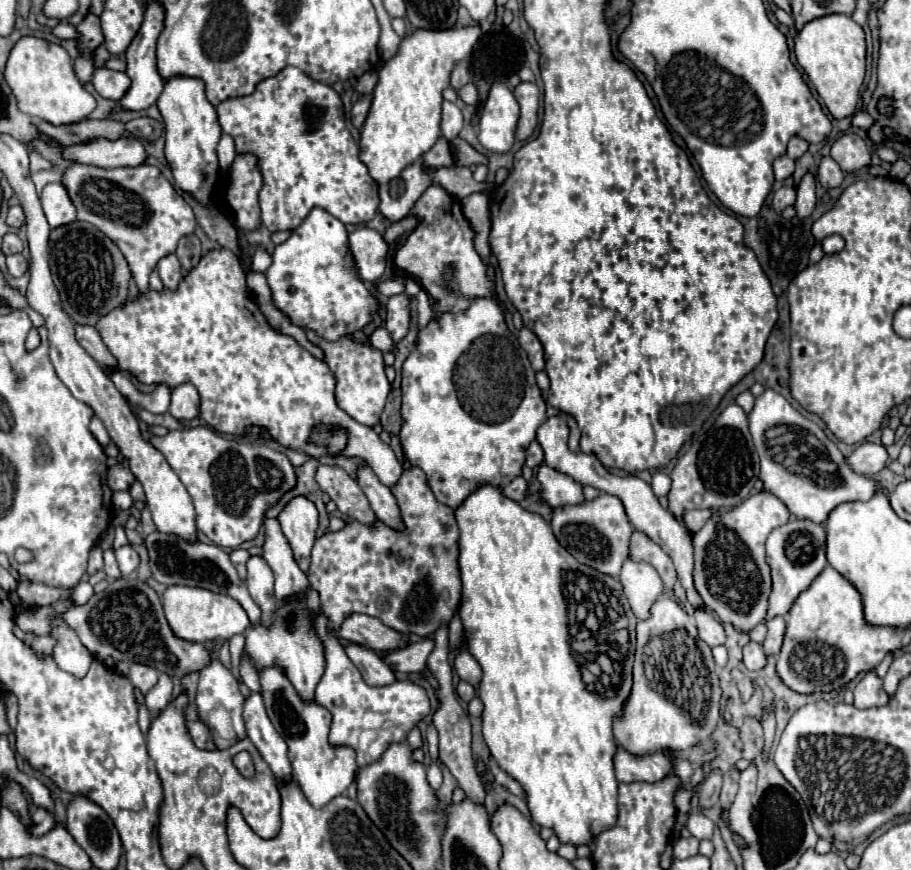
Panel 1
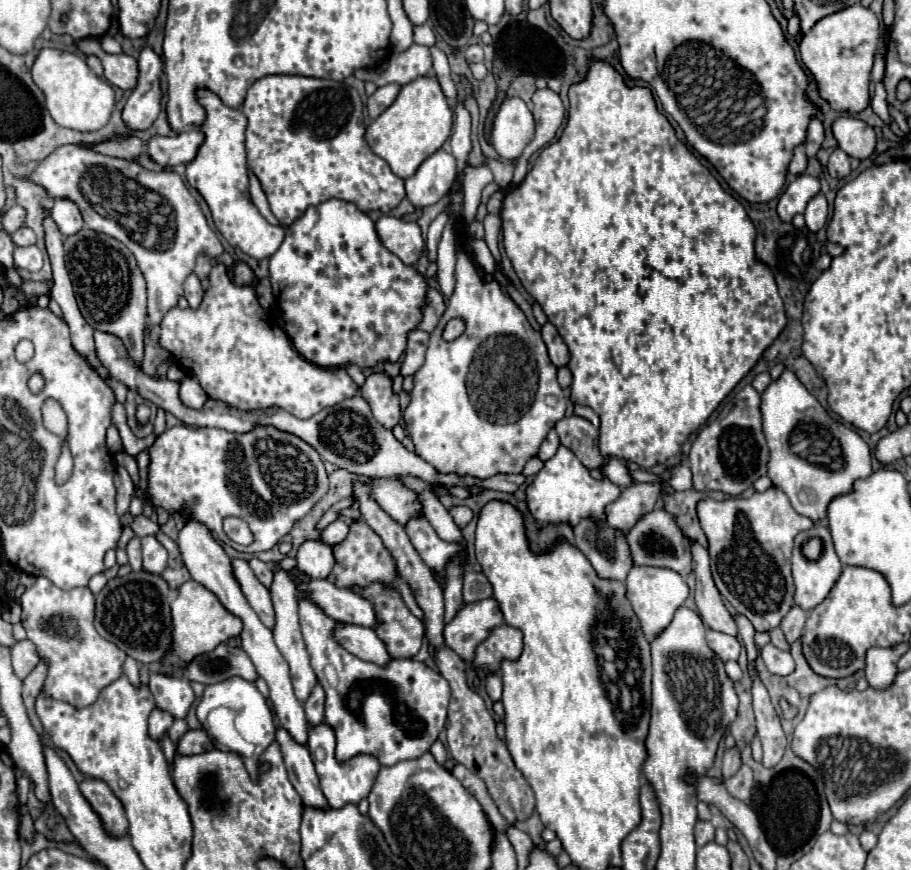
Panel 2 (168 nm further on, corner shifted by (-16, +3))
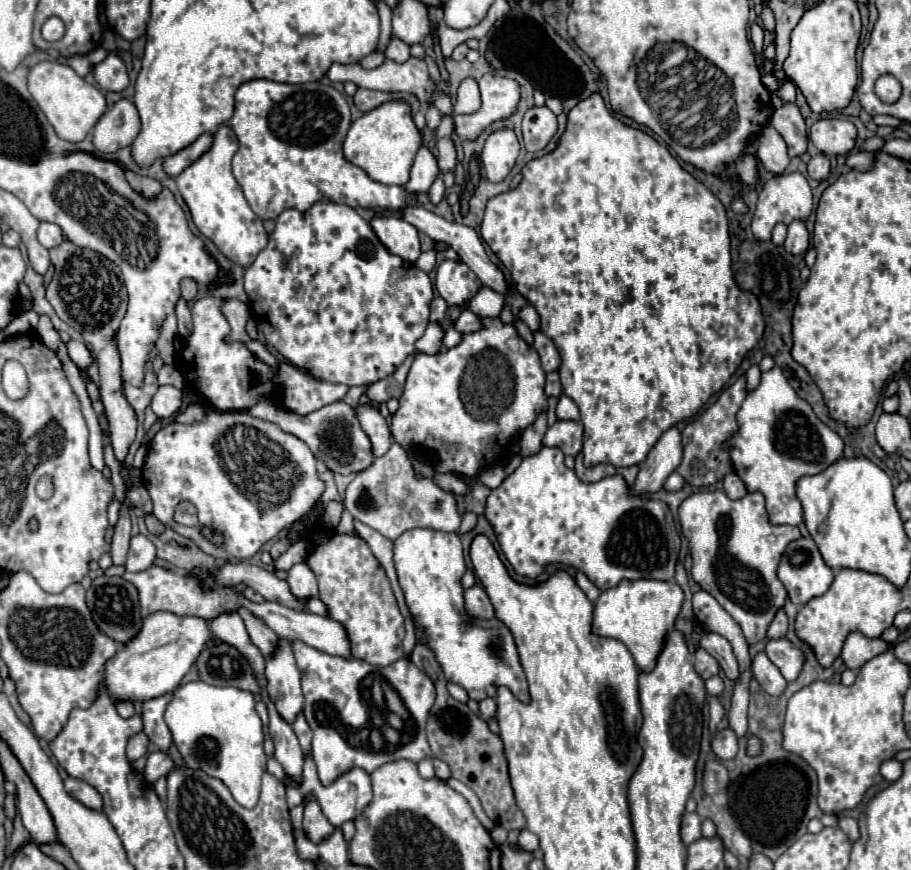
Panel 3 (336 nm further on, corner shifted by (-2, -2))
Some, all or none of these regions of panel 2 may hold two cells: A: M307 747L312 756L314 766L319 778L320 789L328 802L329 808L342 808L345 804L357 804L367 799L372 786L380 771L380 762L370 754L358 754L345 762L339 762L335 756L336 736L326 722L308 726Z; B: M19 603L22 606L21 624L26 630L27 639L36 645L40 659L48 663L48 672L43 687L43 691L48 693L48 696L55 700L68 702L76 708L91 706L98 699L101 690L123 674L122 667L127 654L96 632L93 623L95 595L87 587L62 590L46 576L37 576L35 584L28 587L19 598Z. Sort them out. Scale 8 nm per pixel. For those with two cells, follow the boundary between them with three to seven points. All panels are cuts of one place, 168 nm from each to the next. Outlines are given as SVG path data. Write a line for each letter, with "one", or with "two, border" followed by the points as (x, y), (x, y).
A: one
B: one

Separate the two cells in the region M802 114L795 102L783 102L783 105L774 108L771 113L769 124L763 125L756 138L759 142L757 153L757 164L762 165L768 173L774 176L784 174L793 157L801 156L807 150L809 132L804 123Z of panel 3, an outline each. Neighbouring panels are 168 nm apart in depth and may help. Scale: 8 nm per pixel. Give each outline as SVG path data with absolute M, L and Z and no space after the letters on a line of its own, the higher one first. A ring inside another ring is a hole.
M783 102L774 108L769 124L782 135L789 157L801 156L807 150L809 132L795 102Z
M763 125L756 136L759 142L757 164L762 165L768 173L774 176L784 174L789 166L791 157L787 153L787 146L782 135L772 125Z

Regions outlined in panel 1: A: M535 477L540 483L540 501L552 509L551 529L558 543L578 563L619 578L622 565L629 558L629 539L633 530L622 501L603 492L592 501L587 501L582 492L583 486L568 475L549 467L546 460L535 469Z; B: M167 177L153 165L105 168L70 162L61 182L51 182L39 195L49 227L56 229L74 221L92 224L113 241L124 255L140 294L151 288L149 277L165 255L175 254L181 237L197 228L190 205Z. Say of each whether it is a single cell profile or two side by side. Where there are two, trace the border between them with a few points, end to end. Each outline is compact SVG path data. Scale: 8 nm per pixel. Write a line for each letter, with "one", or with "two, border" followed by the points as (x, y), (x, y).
A: two, border (586, 500), (579, 504), (565, 504), (552, 510)
B: two, border (61, 181), (75, 209), (77, 219)

